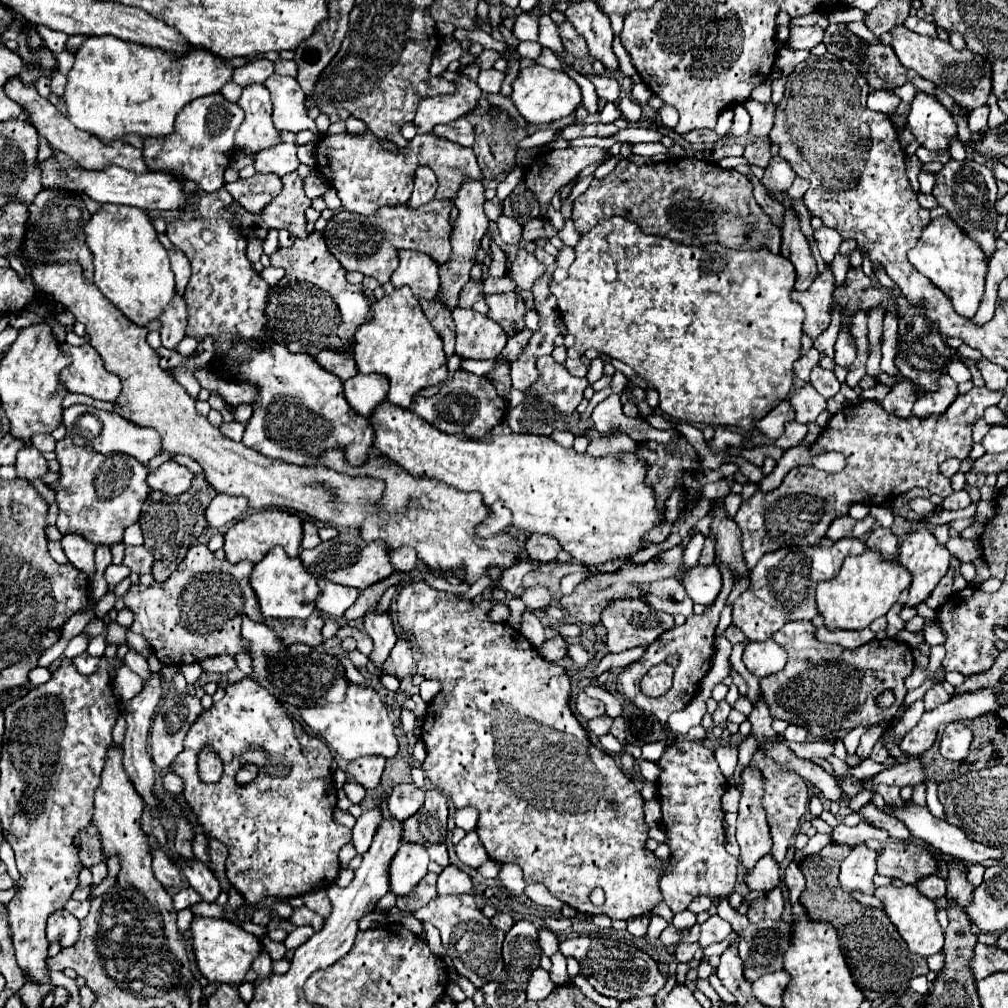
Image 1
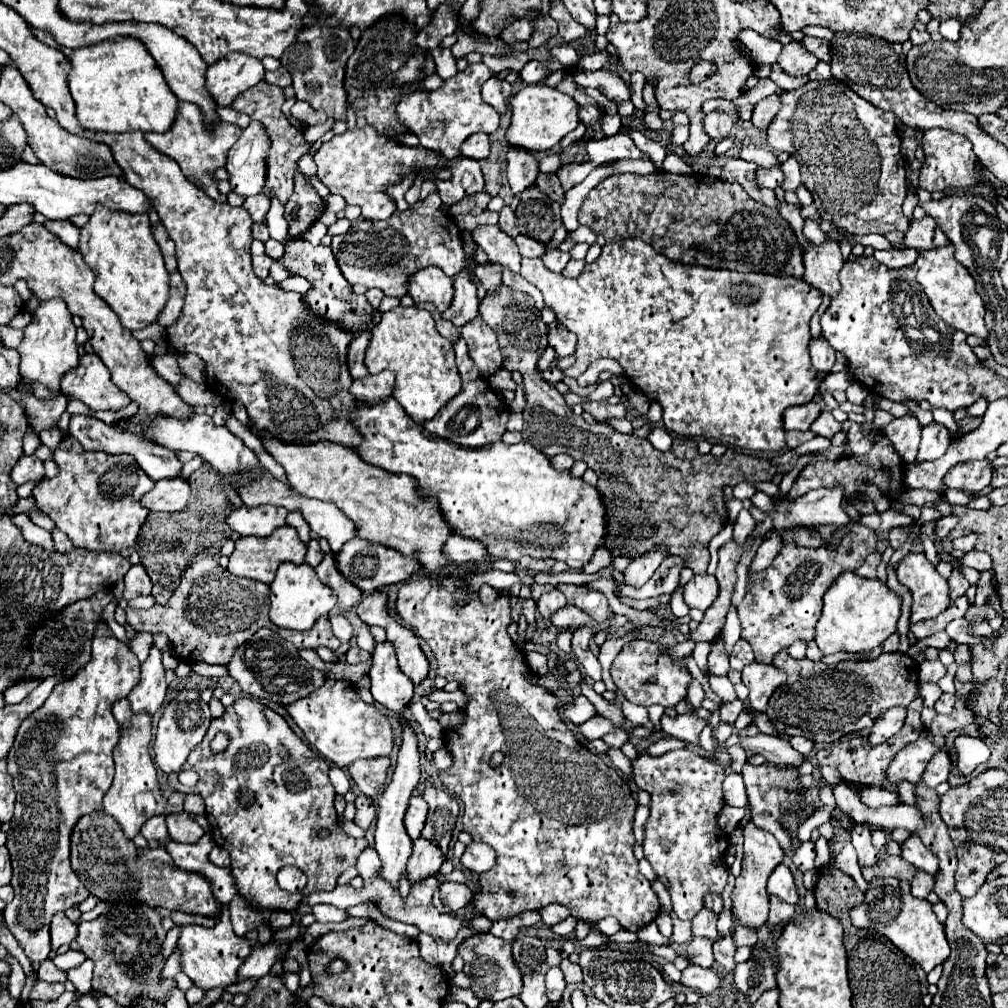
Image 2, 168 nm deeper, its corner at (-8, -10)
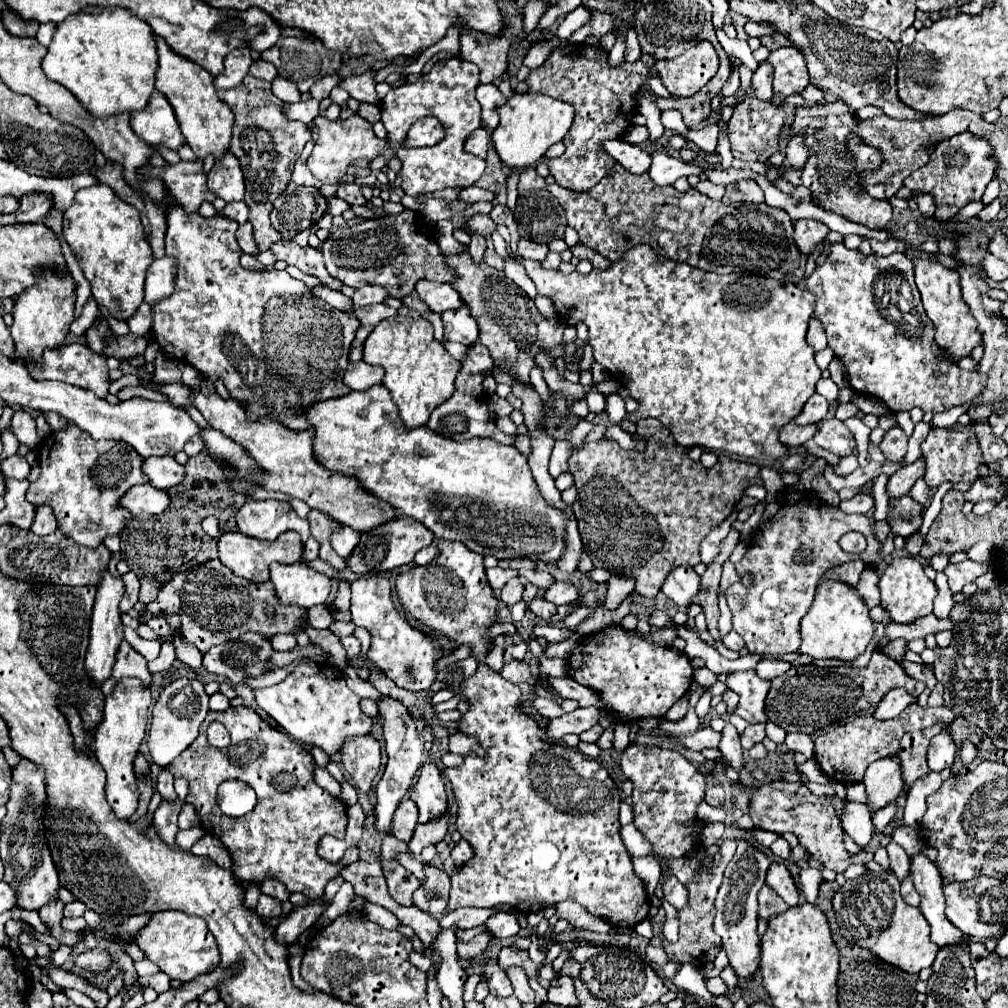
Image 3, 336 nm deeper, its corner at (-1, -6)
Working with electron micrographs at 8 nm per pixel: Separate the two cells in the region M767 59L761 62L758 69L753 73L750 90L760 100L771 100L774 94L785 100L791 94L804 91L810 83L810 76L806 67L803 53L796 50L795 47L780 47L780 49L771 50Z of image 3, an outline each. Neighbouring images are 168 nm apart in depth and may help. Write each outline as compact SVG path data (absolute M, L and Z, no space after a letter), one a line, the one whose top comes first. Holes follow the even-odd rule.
M795 47L771 50L767 61L774 67L773 91L785 100L791 94L804 91L810 83L803 53Z
M767 60L761 62L758 69L753 73L750 90L760 100L771 100L773 91L774 67Z

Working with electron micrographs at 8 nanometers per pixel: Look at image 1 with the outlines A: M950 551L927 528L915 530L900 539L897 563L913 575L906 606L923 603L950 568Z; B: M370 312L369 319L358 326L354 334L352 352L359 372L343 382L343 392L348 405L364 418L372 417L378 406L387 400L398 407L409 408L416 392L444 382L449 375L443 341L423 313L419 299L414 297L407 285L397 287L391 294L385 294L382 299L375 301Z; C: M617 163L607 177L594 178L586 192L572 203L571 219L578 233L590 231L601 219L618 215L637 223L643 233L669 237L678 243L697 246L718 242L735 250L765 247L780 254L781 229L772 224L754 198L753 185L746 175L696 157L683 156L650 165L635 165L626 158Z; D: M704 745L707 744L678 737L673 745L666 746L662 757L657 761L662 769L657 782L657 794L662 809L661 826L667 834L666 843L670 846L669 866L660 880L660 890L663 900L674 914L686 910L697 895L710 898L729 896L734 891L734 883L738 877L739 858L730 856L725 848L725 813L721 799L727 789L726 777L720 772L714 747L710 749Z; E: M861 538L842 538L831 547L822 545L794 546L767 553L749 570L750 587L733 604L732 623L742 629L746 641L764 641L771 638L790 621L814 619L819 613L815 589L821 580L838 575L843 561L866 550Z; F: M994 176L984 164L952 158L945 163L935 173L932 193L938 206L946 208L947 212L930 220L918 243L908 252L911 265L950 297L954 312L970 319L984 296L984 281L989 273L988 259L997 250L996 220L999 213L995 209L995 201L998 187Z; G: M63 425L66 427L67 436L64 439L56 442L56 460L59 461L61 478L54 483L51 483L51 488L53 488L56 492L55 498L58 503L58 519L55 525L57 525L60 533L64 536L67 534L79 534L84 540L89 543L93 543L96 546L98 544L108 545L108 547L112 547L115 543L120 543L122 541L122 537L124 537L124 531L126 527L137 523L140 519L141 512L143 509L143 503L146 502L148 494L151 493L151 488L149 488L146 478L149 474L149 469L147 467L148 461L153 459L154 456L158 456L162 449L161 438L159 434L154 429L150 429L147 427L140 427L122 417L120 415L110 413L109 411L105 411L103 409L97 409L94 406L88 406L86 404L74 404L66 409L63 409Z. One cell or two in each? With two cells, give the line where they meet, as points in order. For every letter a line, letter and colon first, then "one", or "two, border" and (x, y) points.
A: one
B: two, border (358, 372), (382, 374), (388, 382), (387, 399)
C: one
D: one
E: one
F: two, border (947, 211), (947, 214), (981, 246), (987, 259)
G: two, border (67, 436), (80, 446), (89, 445), (97, 452), (103, 453), (125, 452), (146, 464)

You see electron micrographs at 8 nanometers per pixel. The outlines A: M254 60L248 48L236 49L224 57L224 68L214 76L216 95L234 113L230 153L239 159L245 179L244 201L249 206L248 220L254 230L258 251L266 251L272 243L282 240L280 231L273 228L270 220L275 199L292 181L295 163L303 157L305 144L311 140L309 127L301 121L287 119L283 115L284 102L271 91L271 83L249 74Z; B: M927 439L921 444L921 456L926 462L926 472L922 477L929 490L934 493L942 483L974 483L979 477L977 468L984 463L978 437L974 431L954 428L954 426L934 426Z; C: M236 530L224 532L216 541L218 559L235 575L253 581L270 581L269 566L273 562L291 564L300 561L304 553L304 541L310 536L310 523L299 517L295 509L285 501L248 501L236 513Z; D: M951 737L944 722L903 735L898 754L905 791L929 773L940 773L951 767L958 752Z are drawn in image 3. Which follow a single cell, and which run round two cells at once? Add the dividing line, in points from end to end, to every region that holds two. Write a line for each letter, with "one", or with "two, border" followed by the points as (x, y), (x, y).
A: two, border (248, 74), (236, 86), (216, 90)
B: one
C: two, border (236, 529), (264, 541), (273, 540), (283, 531), (292, 529), (303, 542)
D: two, border (946, 729), (939, 731), (929, 741), (926, 760), (931, 772)

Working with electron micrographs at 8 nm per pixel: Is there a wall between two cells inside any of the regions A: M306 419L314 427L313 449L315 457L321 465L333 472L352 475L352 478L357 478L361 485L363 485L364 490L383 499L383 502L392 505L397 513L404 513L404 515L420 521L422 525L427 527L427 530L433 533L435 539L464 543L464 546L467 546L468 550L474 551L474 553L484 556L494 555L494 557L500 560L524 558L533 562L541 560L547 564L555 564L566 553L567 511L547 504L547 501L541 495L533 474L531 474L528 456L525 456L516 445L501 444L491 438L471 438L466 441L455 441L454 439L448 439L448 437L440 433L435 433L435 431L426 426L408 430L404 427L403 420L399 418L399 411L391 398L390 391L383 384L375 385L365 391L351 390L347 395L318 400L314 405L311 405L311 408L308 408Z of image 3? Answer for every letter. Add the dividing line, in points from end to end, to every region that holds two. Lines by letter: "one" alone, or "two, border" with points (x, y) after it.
A: one

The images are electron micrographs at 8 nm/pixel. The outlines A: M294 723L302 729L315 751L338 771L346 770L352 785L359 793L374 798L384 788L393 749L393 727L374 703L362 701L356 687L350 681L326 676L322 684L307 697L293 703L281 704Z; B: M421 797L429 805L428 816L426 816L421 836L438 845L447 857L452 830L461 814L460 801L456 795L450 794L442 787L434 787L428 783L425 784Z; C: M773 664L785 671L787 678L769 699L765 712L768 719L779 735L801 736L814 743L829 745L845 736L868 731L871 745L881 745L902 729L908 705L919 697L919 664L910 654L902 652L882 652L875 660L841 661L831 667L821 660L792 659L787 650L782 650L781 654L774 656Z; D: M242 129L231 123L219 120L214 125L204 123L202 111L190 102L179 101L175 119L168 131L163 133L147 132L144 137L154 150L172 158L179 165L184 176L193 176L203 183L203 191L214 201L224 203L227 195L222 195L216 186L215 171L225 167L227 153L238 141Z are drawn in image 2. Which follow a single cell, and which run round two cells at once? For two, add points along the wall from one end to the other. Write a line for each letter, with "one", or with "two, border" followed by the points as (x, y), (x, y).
A: two, border (388, 757), (382, 755), (370, 758), (356, 758), (346, 769)
B: one
C: two, border (906, 707), (901, 705), (892, 706), (873, 722), (869, 731)
D: one

